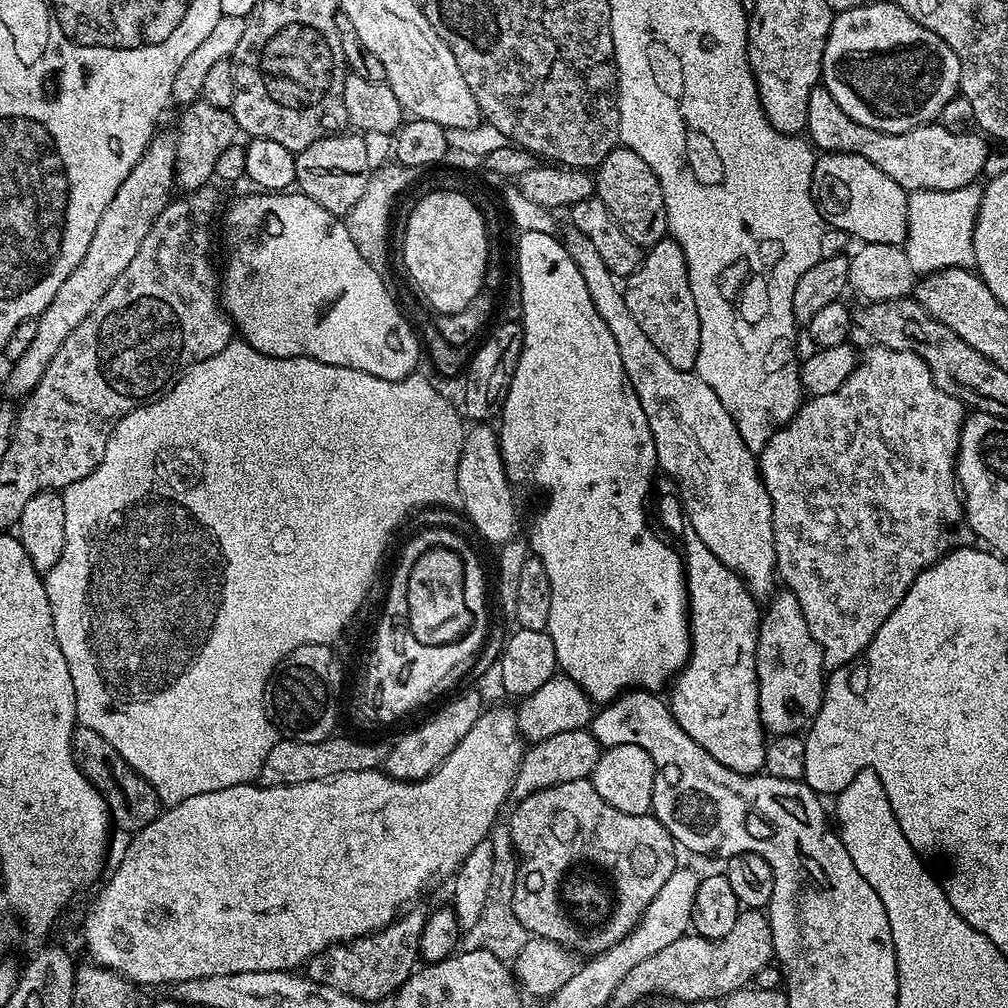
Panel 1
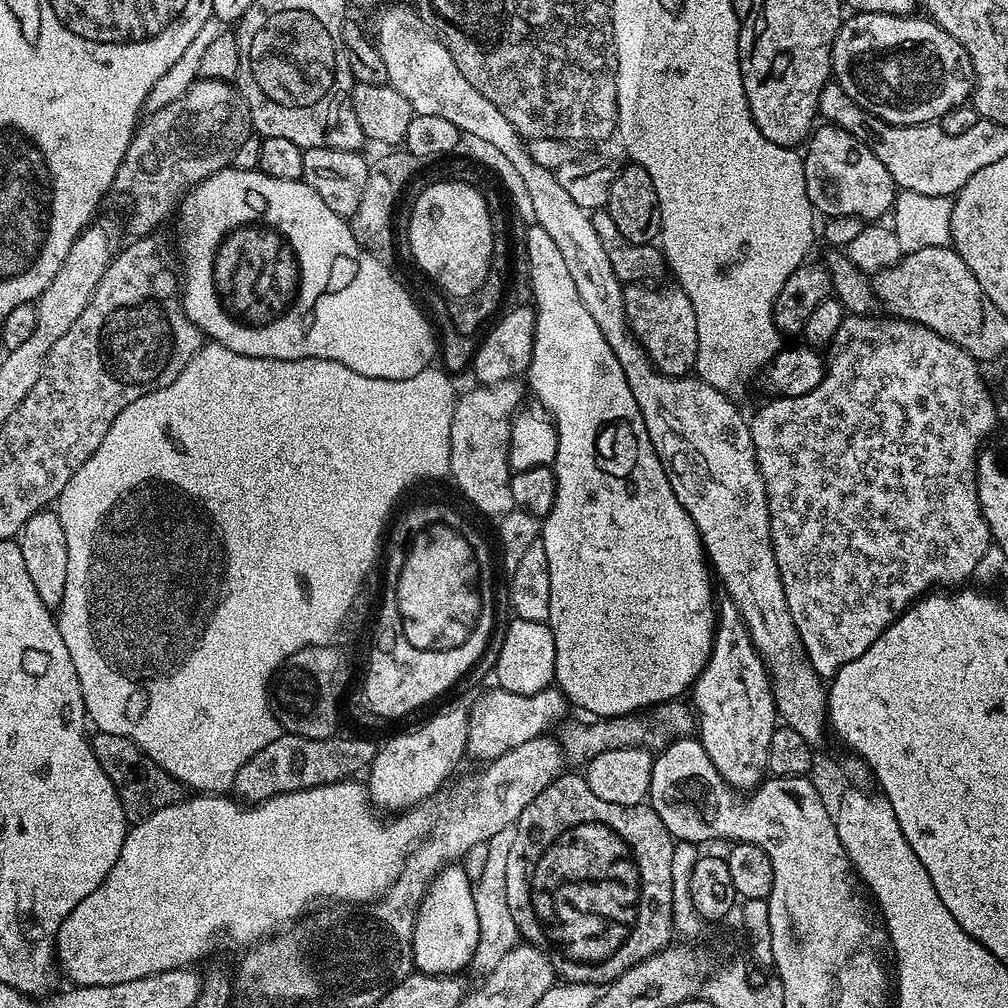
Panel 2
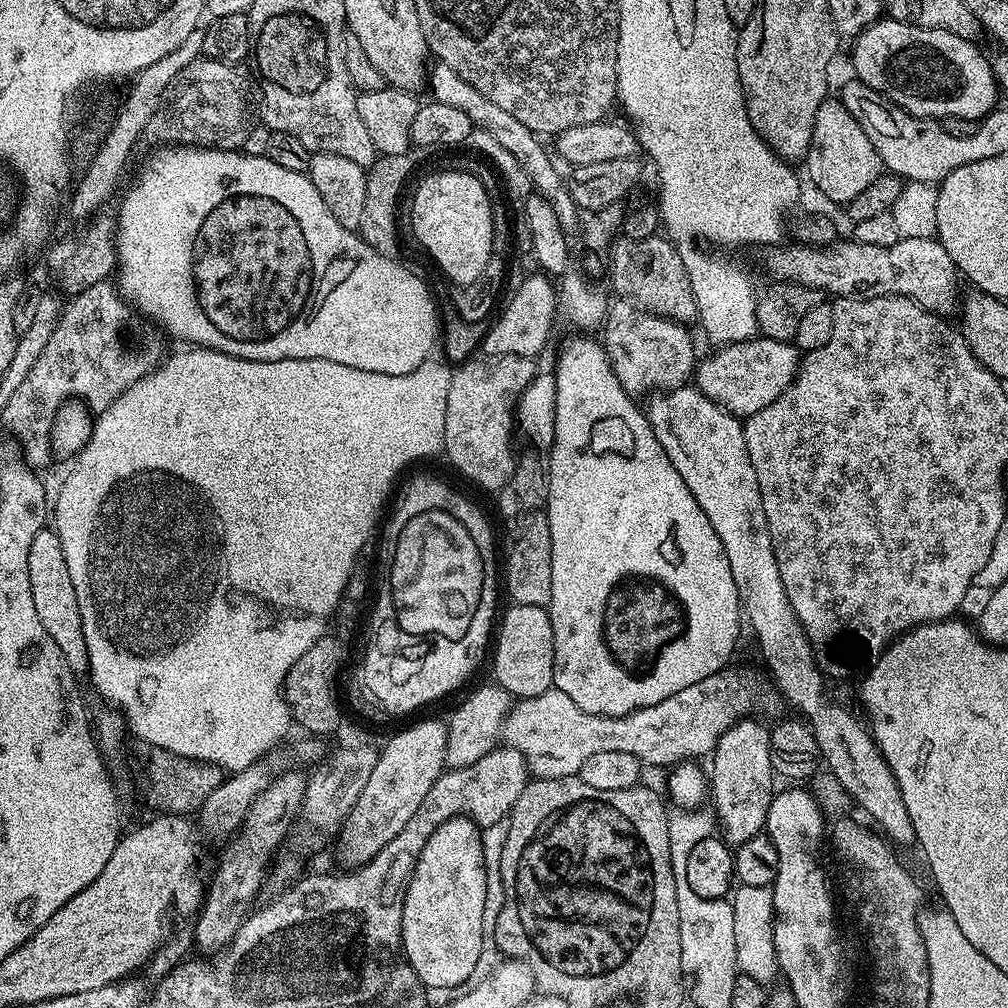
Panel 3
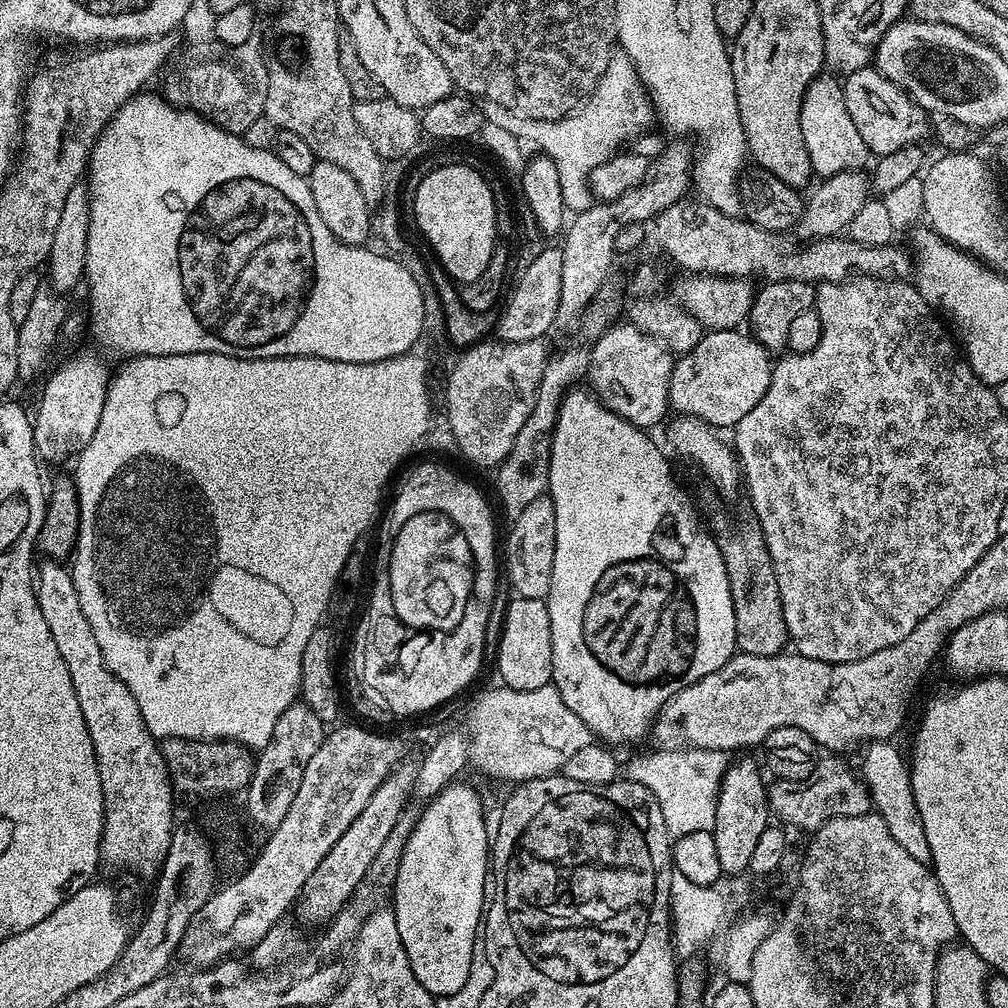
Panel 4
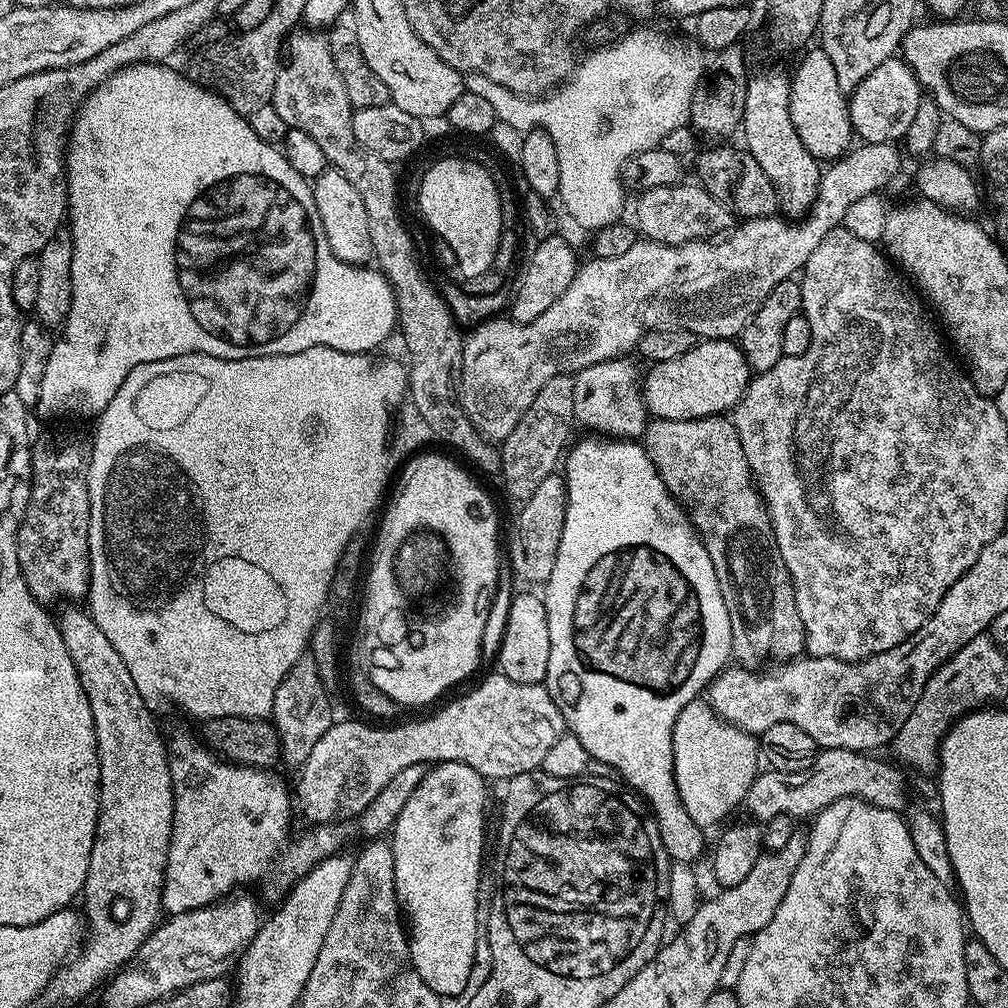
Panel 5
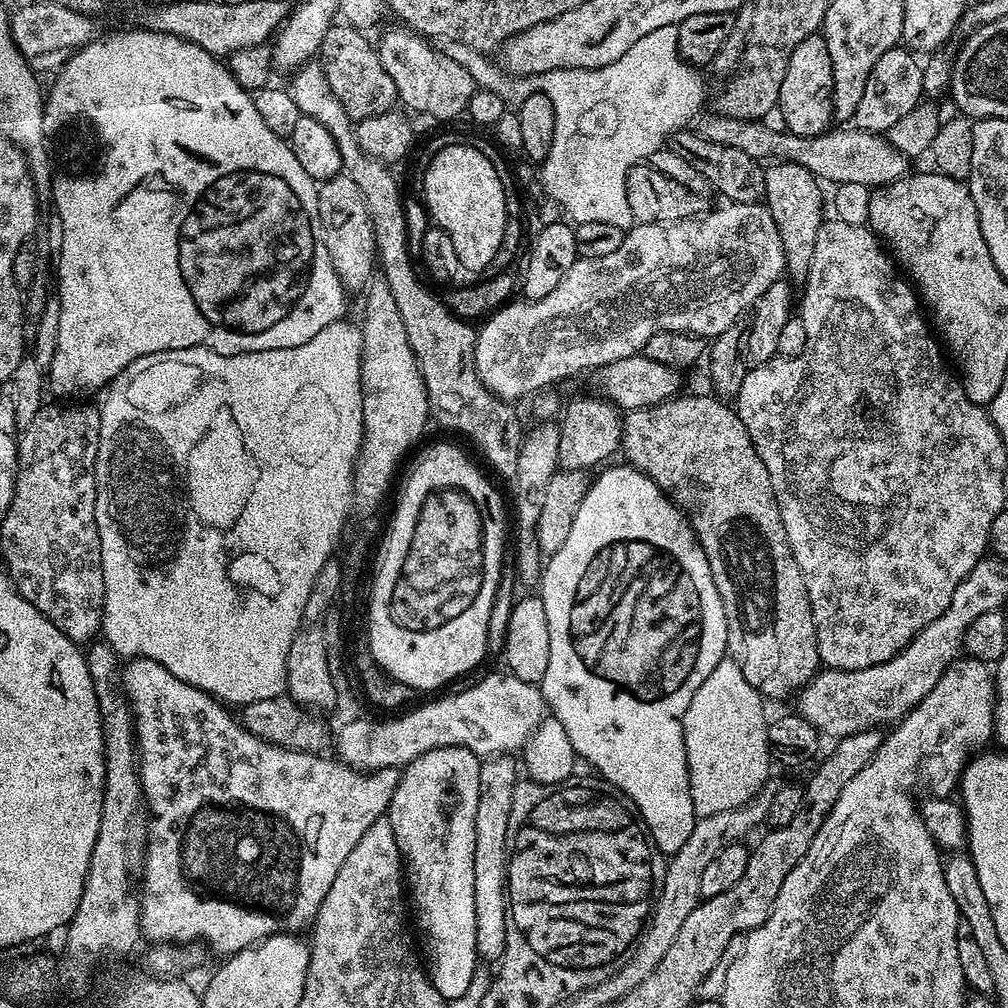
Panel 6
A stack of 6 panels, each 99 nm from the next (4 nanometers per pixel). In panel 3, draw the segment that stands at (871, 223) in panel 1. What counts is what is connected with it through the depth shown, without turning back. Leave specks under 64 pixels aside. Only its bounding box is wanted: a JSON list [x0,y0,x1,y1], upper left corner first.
[806,98,882,206]

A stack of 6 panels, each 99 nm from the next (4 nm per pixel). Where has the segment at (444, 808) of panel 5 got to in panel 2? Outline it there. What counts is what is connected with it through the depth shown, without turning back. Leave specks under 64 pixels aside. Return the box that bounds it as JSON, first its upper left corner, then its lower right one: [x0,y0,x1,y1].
[412,862,478,976]

